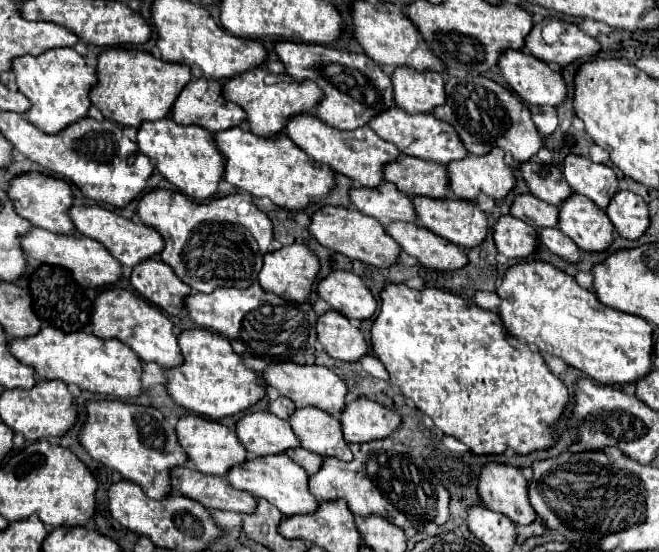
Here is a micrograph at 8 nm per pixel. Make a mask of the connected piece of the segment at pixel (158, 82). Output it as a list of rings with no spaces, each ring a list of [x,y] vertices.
[[[107,48],[97,56],[97,84],[89,90],[89,98],[105,118],[139,128],[145,120],[165,118],[189,80],[191,72],[185,64],[165,62],[145,50]]]

